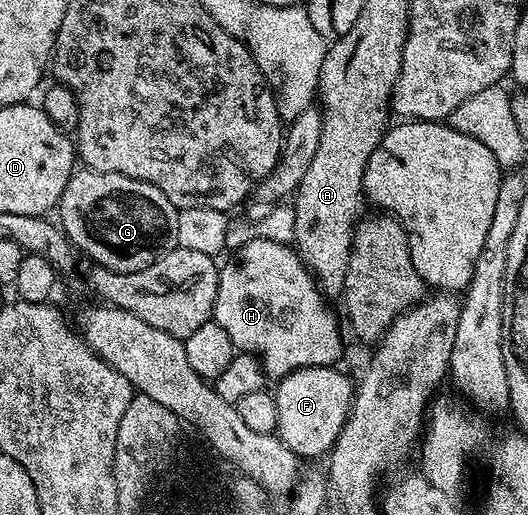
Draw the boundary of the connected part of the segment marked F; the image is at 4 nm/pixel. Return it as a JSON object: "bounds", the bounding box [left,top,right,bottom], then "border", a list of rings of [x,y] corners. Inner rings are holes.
{"bounds":[275,365,354,460],"border":[[[335,365],[307,366],[275,383],[278,404],[276,434],[301,460],[327,455],[344,427],[354,401],[354,382]]]}

